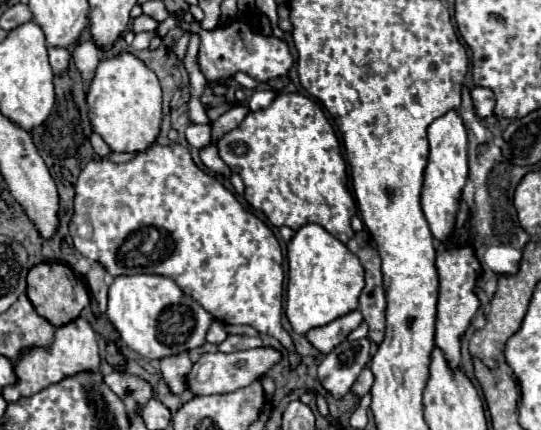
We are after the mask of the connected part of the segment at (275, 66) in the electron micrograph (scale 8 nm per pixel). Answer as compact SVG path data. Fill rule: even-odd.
M246 17L230 19L226 25L218 25L212 31L204 31L198 25L192 25L192 27L186 25L186 27L200 33L200 47L198 47L196 63L210 85L228 83L238 71L264 83L276 77L284 77L288 69L292 67L292 55L290 55L286 41L274 35L266 37L262 33L252 31L252 27L246 25Z

